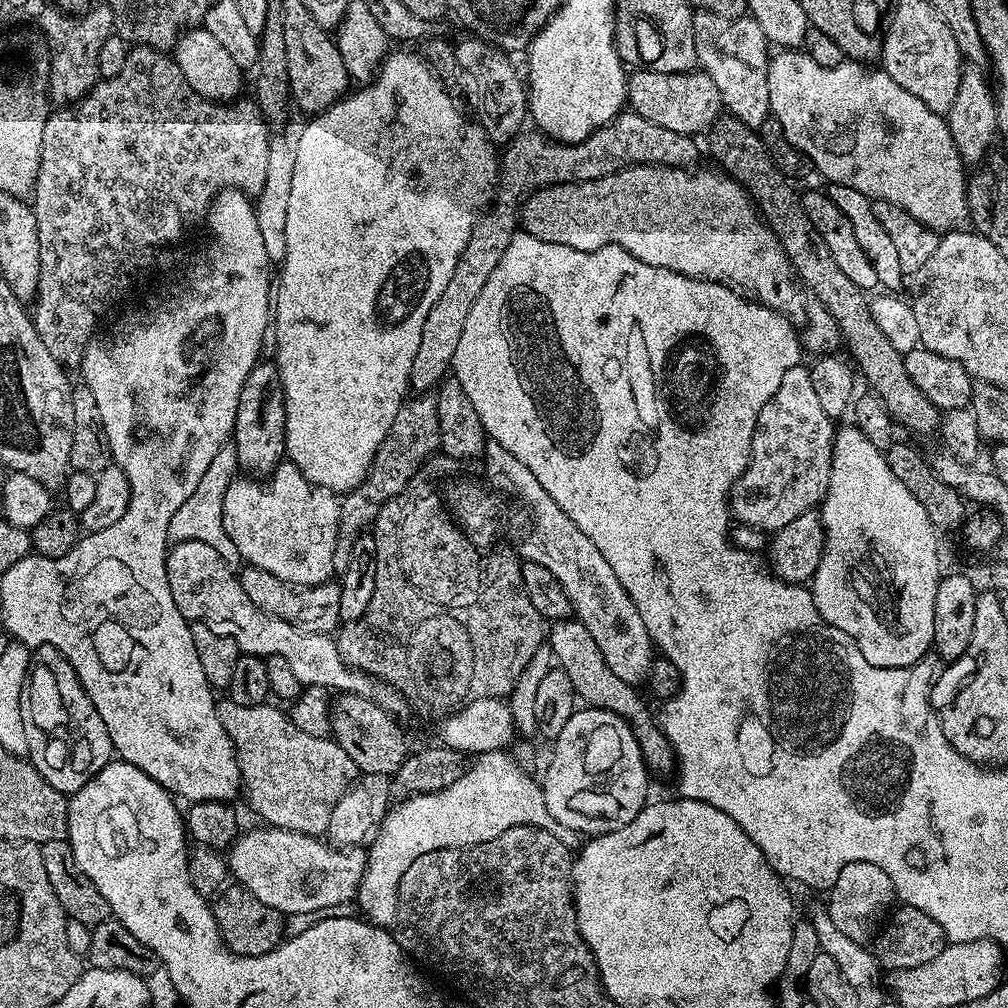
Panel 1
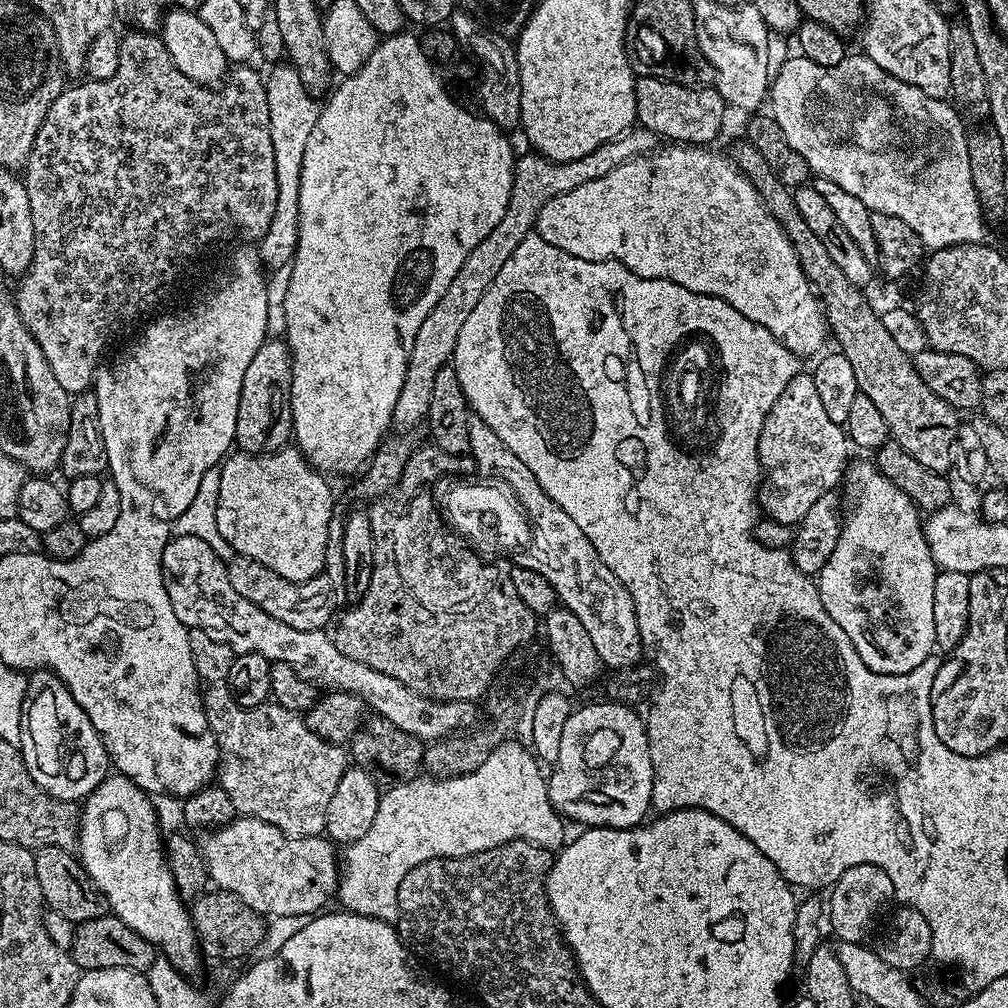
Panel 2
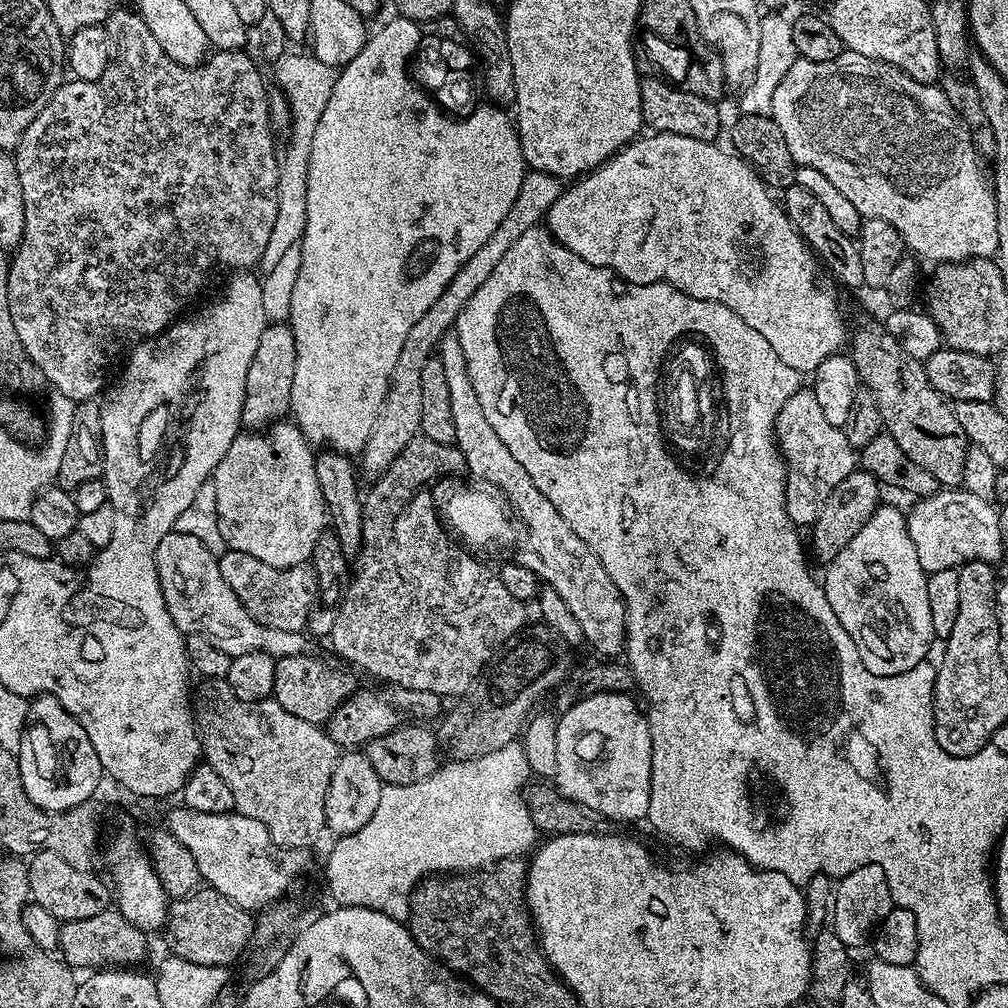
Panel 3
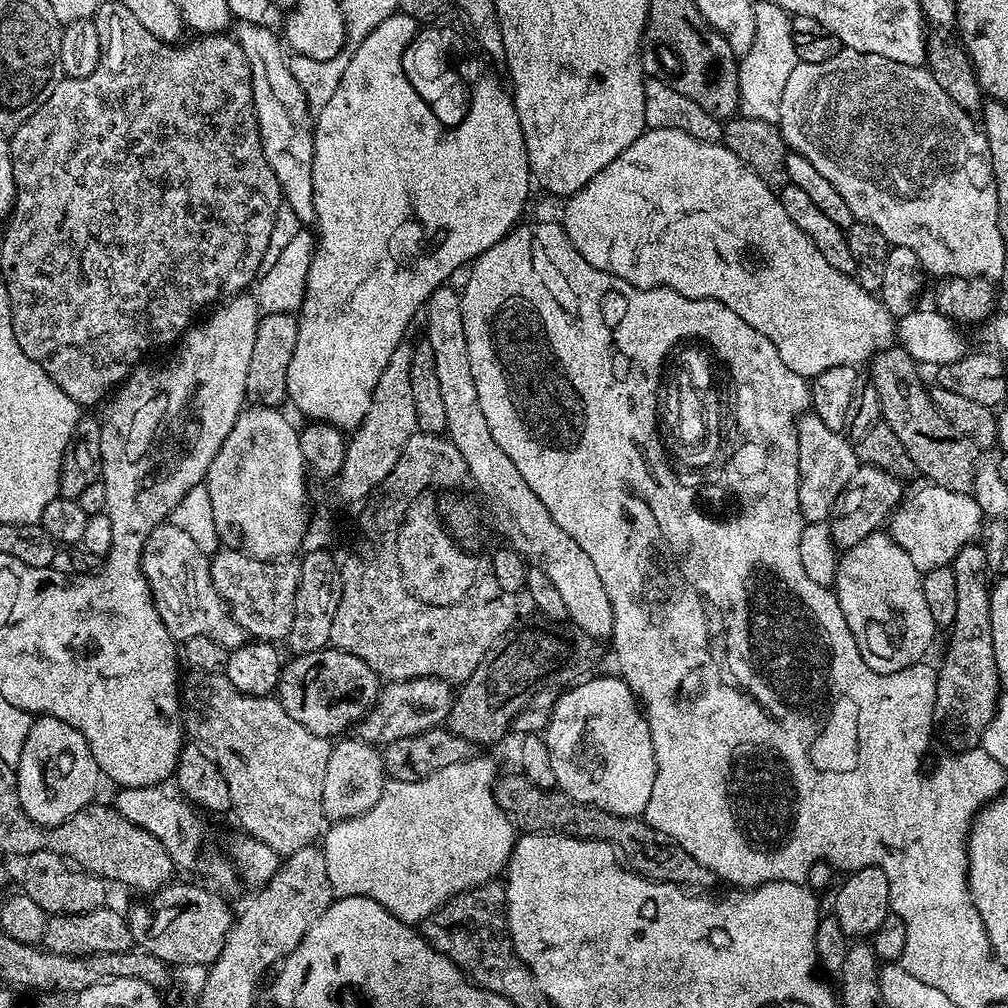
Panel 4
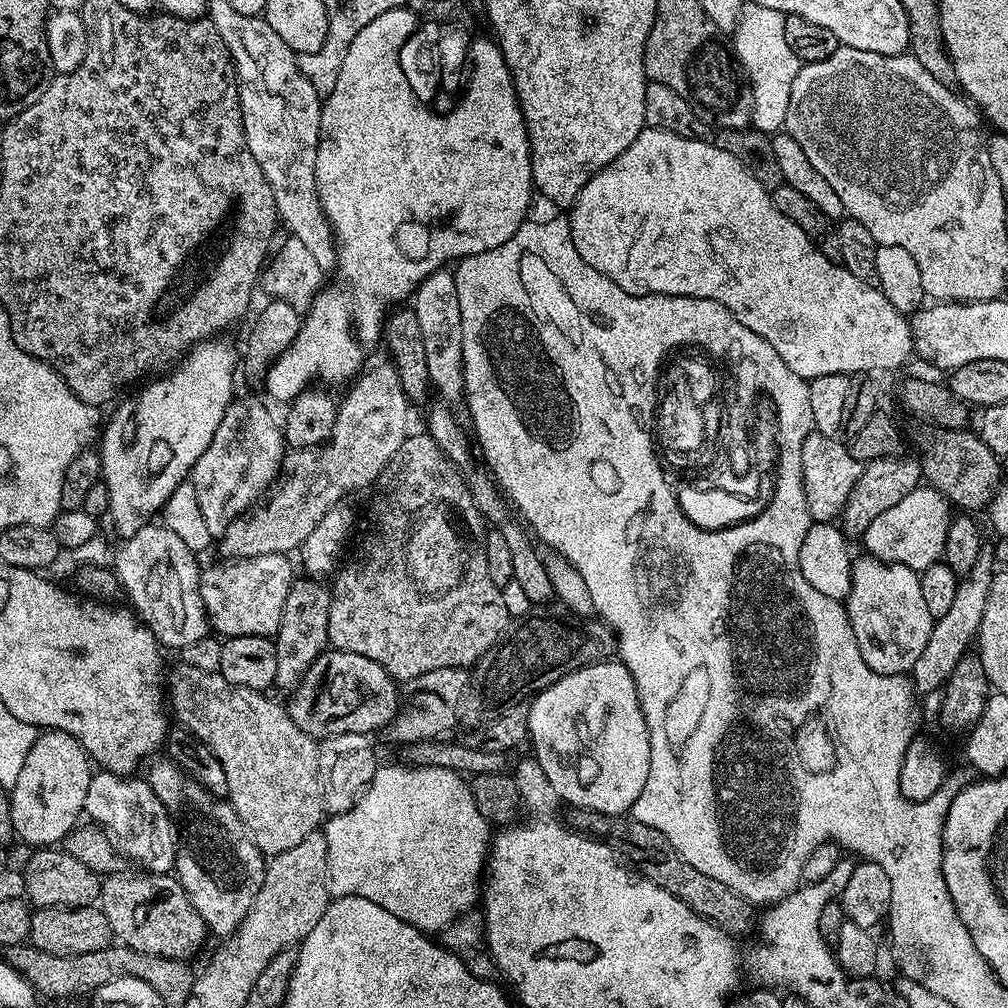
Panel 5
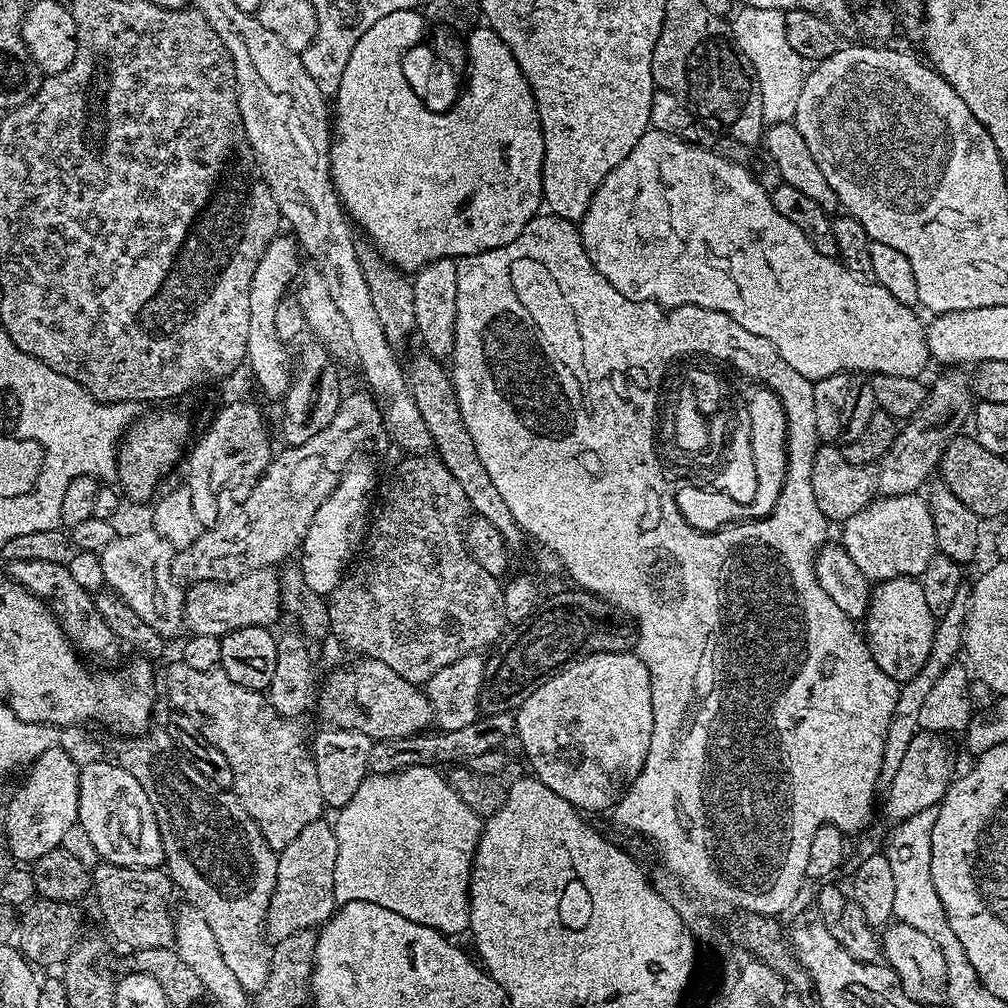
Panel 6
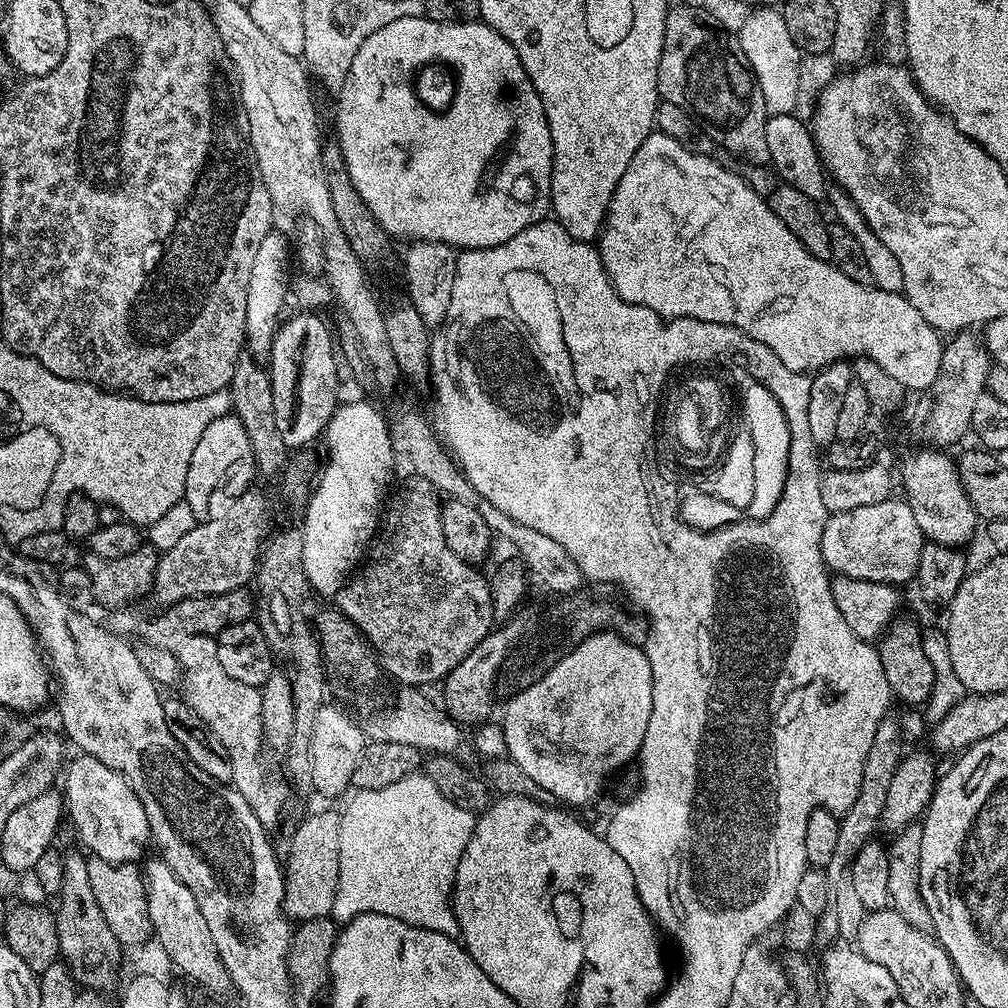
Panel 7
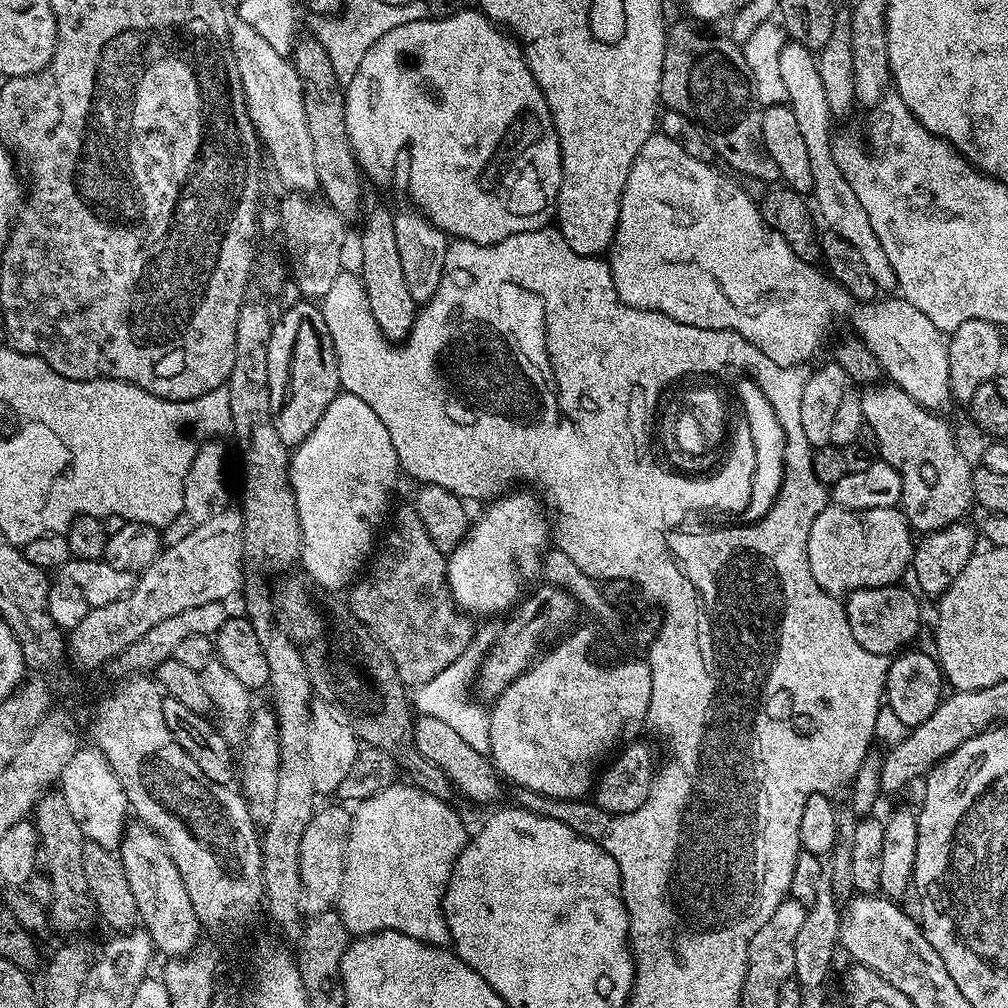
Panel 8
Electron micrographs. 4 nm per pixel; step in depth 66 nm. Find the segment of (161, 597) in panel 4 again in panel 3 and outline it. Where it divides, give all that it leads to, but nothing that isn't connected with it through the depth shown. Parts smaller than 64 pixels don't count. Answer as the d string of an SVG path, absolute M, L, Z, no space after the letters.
M175 530L166 533L162 542L158 542L156 569L160 589L166 598L166 610L170 610L170 618L174 618L174 626L178 626L180 632L206 635L230 657L247 652L265 652L277 658L305 655L305 633L274 630L255 620L246 606L238 602L238 594L226 586L219 559L209 548L202 546L194 534L182 534Z

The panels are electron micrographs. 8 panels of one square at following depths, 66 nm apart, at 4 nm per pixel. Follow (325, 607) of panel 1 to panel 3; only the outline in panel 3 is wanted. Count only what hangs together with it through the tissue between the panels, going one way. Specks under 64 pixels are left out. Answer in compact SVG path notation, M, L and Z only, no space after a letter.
M231 550L219 557L219 562L222 578L226 578L226 586L238 594L238 602L246 606L255 620L274 630L304 632L307 629L308 615L318 600L316 573L311 567L275 568L266 566L266 562L258 562L258 558L251 554Z

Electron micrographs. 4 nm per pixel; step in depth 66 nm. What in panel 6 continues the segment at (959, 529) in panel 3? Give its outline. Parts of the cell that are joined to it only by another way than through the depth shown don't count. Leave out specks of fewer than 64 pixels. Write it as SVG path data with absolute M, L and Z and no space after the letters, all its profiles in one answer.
M915 492L886 496L843 521L839 543L869 581L893 580L899 576L919 578L930 558L937 555L932 509L922 497Z

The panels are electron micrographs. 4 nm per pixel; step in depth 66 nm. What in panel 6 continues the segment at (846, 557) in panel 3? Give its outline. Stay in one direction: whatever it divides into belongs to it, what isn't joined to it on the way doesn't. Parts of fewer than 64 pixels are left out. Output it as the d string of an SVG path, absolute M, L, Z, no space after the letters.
M899 576L893 580L881 580L871 589L862 628L874 662L878 662L881 670L892 680L905 682L914 678L926 664L937 621L930 606L926 606L919 579Z

